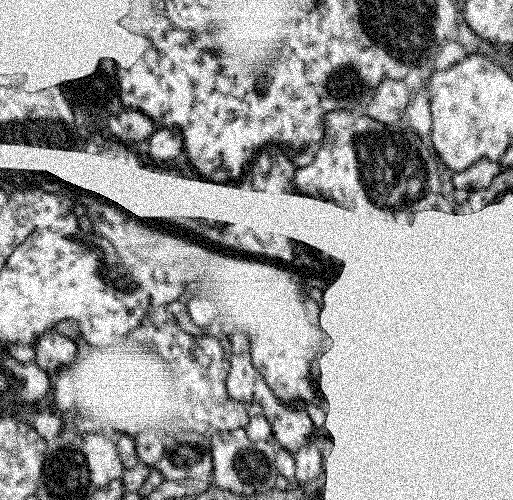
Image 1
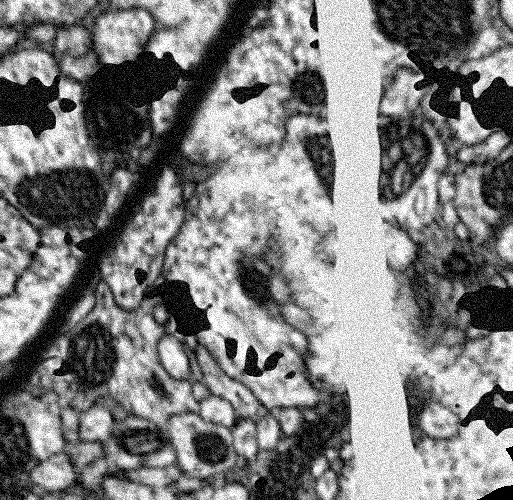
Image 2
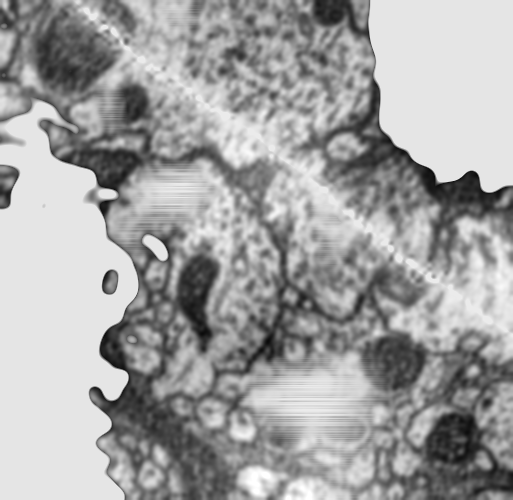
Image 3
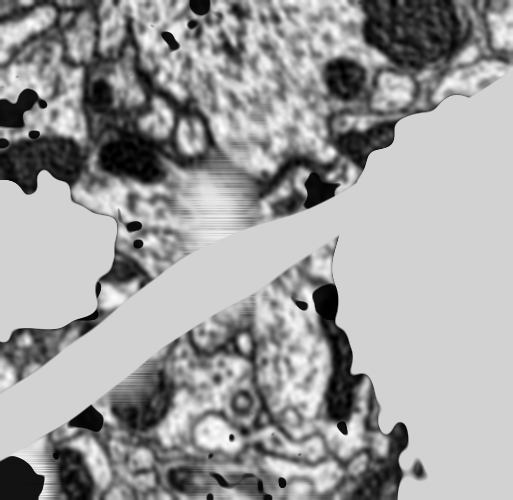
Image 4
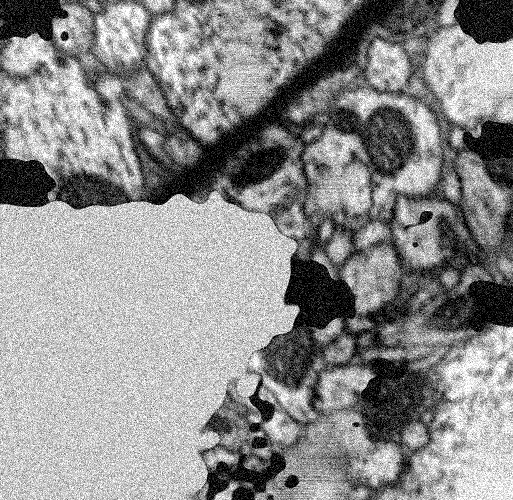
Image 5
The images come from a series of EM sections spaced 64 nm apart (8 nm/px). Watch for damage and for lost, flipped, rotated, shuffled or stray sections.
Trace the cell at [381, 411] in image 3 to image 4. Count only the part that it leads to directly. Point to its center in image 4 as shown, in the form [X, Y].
[144, 457]

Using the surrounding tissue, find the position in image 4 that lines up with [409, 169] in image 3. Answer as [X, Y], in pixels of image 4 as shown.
[95, 157]

